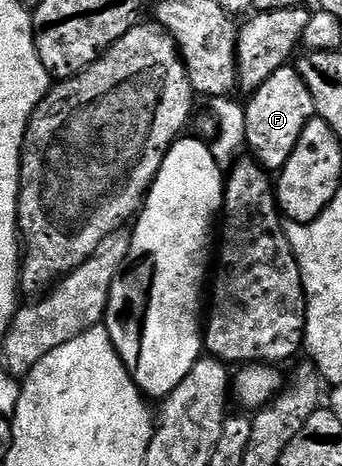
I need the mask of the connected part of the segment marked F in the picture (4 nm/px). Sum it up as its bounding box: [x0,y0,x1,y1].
[242,67,316,170]

